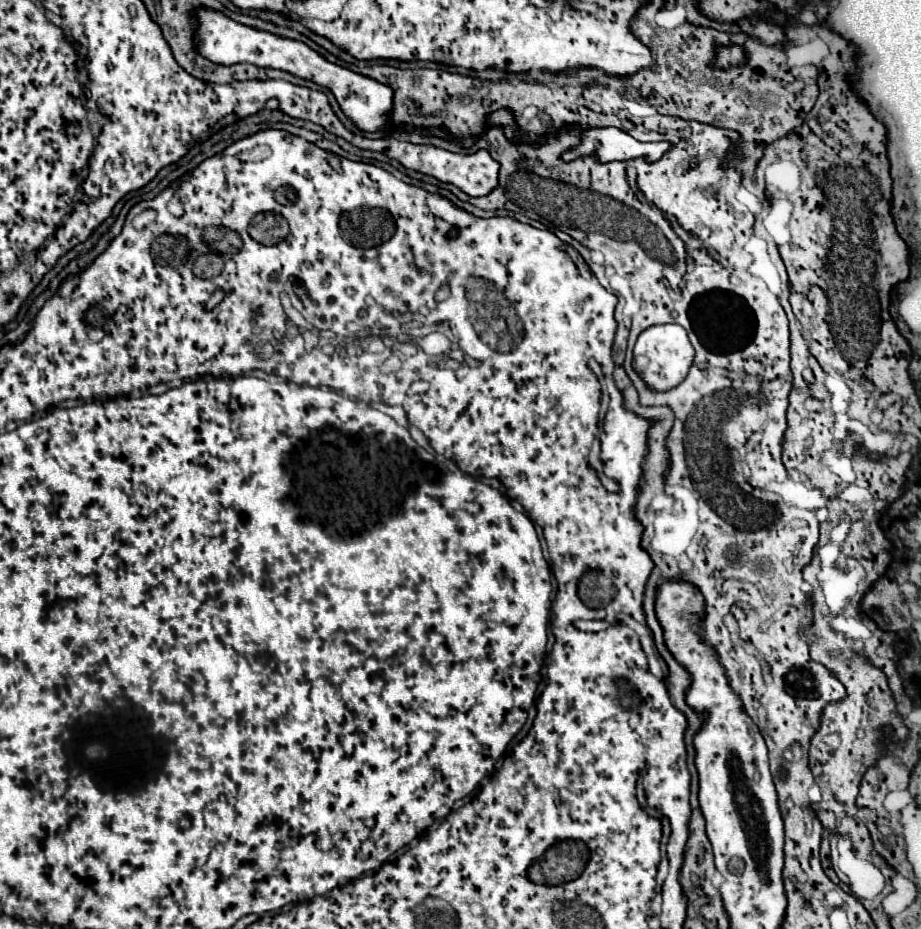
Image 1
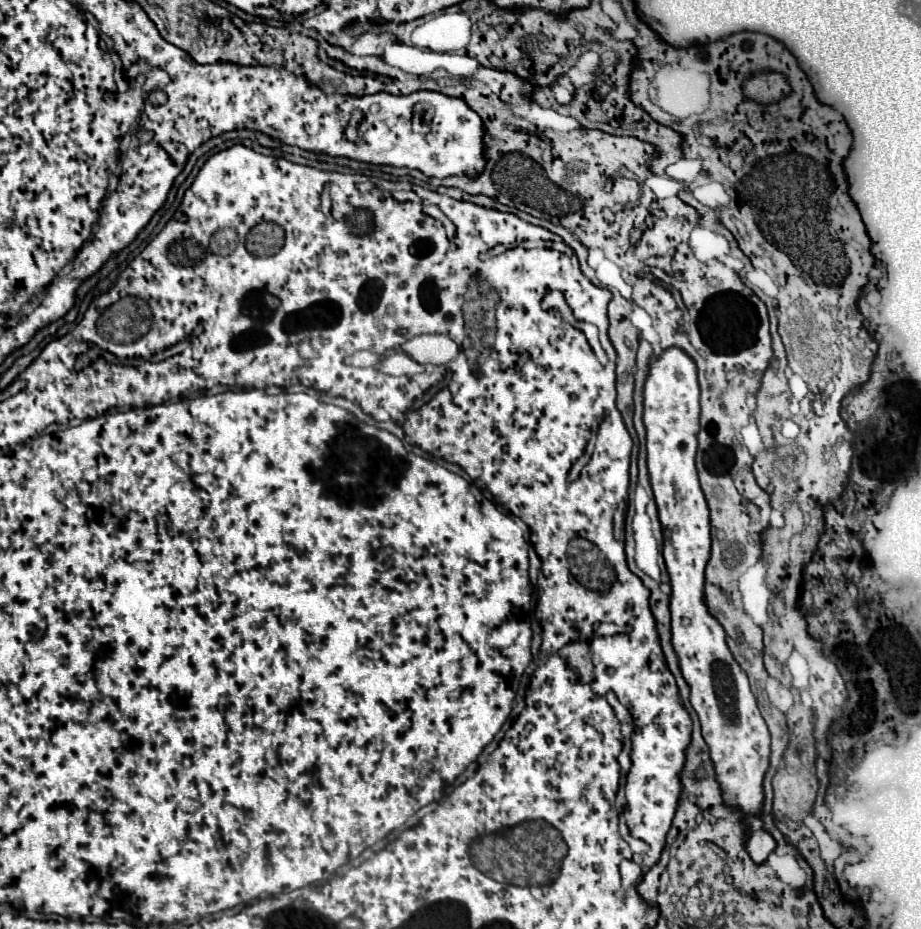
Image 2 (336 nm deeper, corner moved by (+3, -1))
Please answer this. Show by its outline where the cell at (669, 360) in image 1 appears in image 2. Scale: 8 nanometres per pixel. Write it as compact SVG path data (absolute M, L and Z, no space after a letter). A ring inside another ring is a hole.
M670 347L654 357L644 387L644 425L650 483L664 531L664 561L672 587L672 645L680 657L682 675L690 685L690 703L700 717L702 735L710 747L724 801L726 805L740 807L748 815L752 835L746 849L756 863L762 863L776 847L774 839L762 831L762 819L758 817L764 797L762 779L770 755L770 731L758 711L746 673L734 661L726 645L722 625L708 613L704 603L704 569L710 557L710 519L708 503L694 467L696 435L700 431L698 399L696 365L682 349Z

